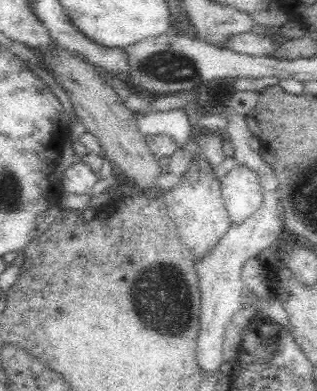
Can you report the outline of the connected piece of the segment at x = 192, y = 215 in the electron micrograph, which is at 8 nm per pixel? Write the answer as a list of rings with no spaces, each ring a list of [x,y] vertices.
[[[193,157],[188,168],[184,175],[180,175],[181,182],[176,187],[160,193],[160,197],[177,226],[182,244],[195,258],[202,258],[226,235],[233,222],[224,205],[221,180],[216,176],[216,169],[212,169],[208,164],[207,157],[206,159]]]

